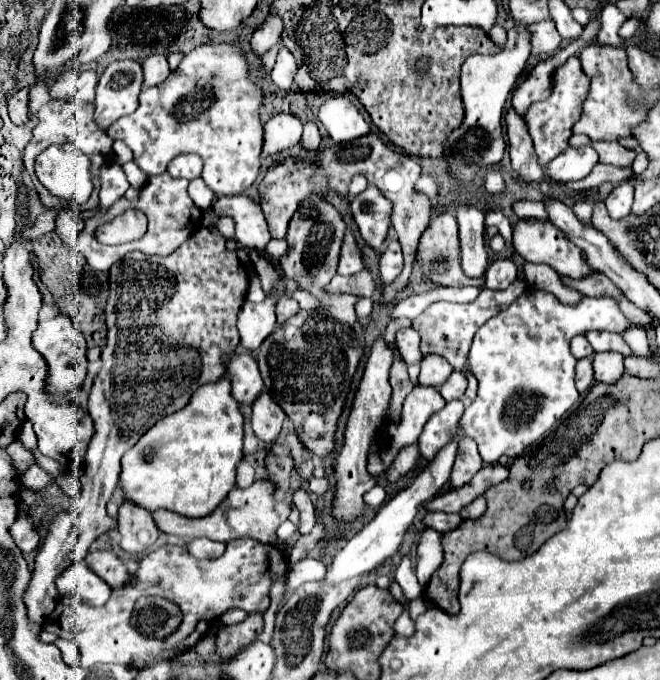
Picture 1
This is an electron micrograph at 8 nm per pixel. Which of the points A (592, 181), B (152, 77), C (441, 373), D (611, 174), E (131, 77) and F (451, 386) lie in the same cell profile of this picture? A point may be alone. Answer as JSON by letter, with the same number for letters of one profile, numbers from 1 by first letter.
{"A":1,"B":2,"C":3,"D":1,"E":4,"F":5}

